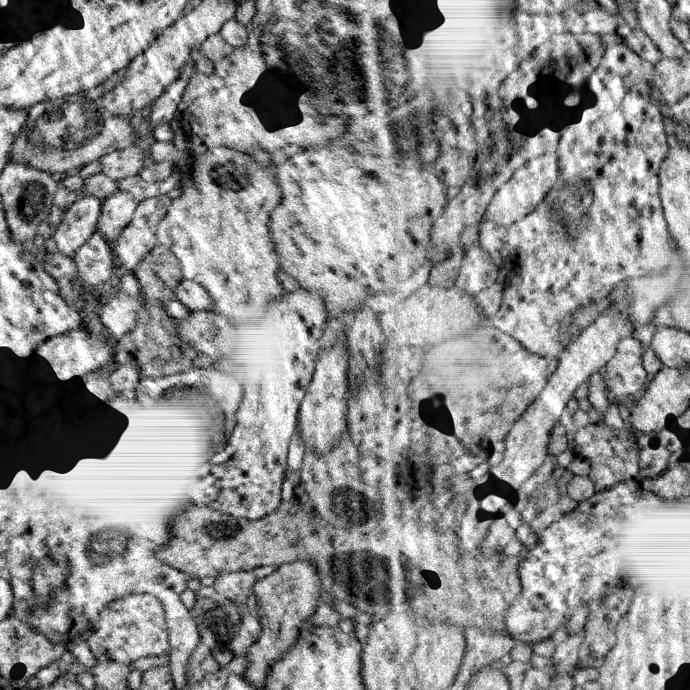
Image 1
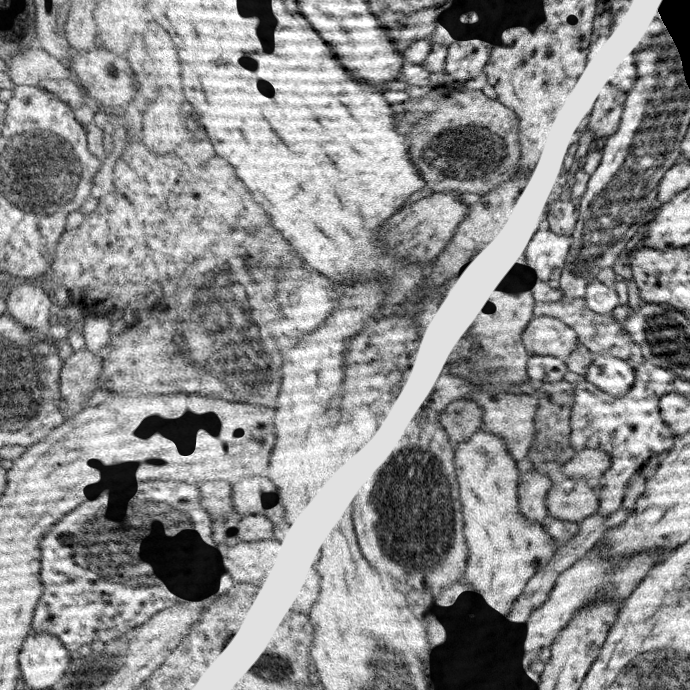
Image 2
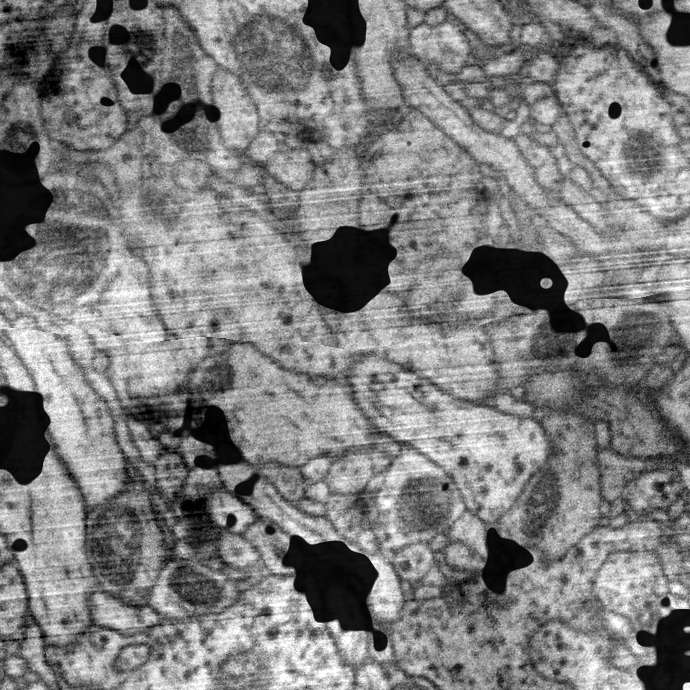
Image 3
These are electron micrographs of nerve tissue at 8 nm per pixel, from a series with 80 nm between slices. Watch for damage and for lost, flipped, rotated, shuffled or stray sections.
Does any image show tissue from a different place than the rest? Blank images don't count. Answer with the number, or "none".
none

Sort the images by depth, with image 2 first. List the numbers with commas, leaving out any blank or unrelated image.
2, 3, 1

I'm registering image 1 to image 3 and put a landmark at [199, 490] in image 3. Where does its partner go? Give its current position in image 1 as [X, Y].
[123, 191]

